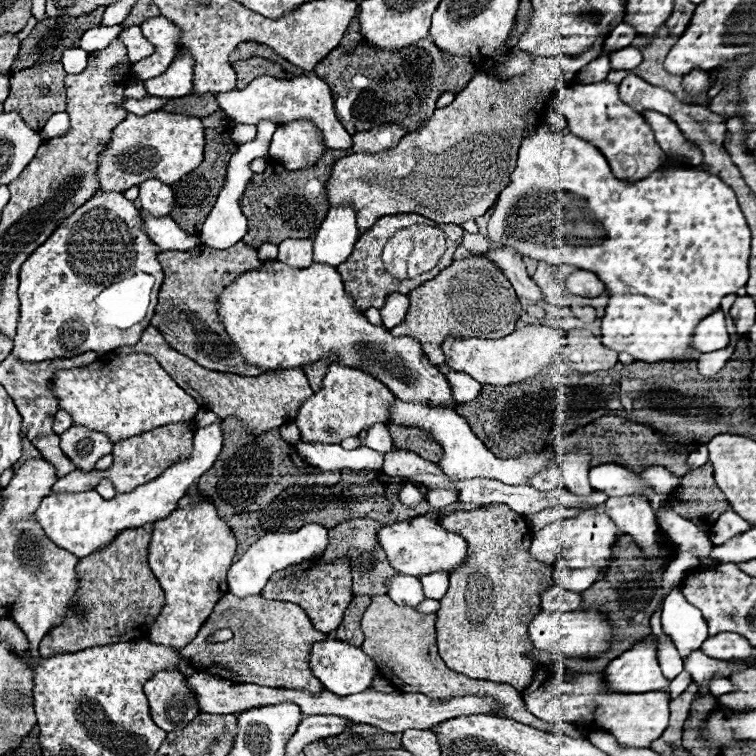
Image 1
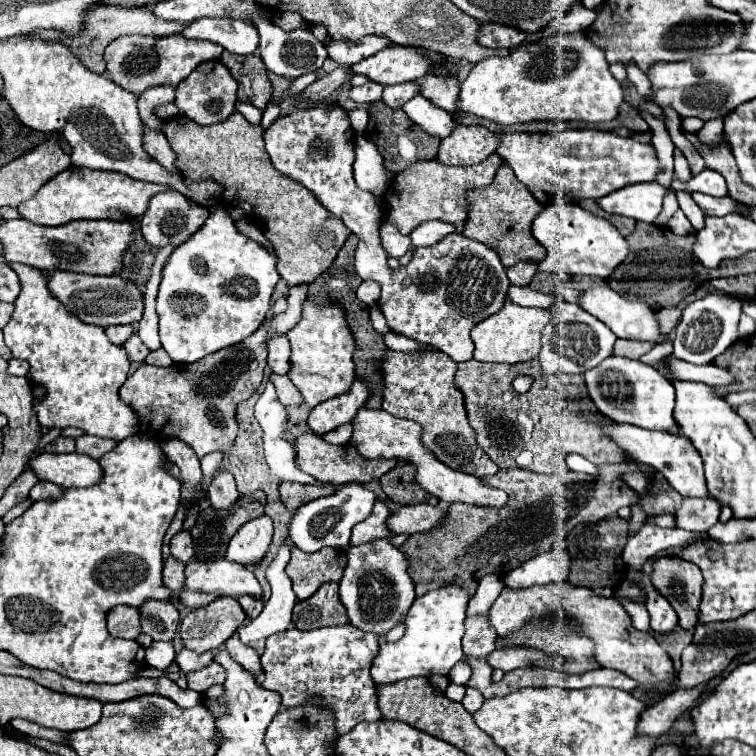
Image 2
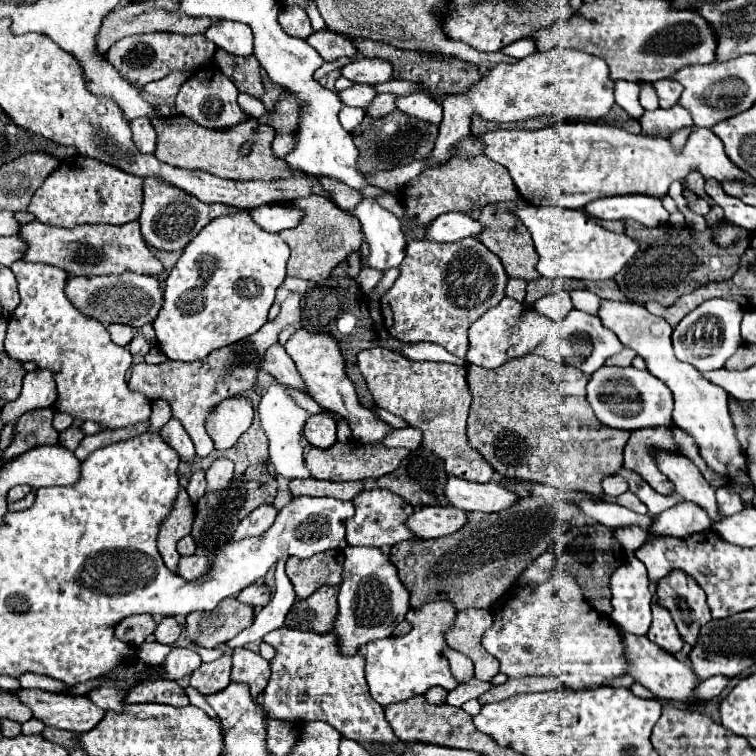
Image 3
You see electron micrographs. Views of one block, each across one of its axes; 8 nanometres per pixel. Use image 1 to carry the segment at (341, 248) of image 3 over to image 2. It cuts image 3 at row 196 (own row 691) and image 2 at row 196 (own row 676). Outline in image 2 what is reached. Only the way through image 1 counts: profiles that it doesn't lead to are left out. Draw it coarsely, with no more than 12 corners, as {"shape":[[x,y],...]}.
{"shape":[[240,112],[164,120],[176,168],[260,224],[288,286],[350,236]]}

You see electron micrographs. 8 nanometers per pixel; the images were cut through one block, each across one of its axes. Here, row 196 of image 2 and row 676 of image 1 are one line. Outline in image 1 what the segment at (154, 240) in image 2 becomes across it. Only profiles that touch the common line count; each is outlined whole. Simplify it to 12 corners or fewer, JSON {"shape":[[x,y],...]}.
{"shape":[[160,670],[146,684],[154,722],[182,730],[200,710],[186,676]]}

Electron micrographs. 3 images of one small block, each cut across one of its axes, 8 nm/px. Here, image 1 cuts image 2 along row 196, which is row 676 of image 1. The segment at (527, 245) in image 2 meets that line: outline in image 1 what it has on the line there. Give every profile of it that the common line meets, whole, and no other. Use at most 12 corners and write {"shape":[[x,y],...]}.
{"shape":[[504,504],[456,512],[468,542],[438,610],[450,670],[526,690],[528,626],[554,568]]}

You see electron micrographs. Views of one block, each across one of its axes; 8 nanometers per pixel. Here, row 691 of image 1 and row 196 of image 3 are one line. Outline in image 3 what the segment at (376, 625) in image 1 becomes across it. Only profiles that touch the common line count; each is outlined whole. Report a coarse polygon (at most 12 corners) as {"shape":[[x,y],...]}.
{"shape":[[450,158],[402,192],[402,226],[518,192],[498,162]]}

